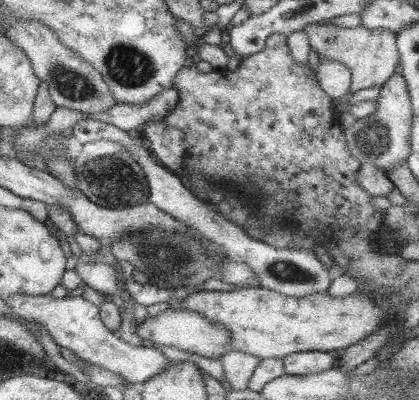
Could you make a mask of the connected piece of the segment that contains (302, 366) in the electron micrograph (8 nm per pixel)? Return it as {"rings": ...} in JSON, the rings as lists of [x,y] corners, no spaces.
{"rings":[[[323,351],[290,353],[283,358],[284,373],[300,376],[322,373],[333,367],[334,358],[331,353]]]}

